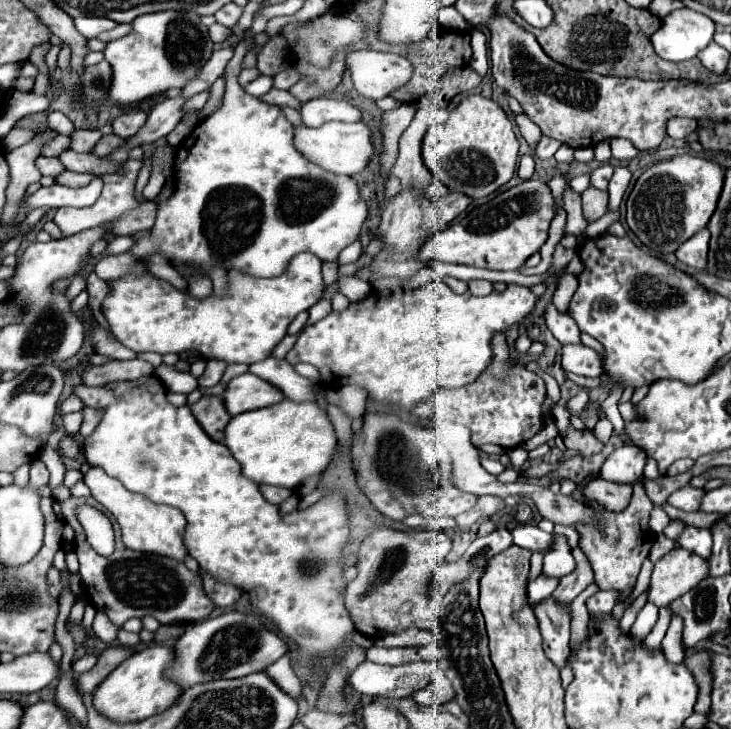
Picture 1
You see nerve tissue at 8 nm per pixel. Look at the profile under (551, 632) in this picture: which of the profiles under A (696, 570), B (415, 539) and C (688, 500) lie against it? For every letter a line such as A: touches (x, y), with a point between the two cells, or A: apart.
A: apart
B: apart
C: apart

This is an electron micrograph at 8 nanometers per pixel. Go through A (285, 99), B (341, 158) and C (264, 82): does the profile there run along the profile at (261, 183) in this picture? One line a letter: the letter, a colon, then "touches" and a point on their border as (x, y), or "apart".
A: touches (268, 103)
B: touches (315, 162)
C: touches (251, 94)

